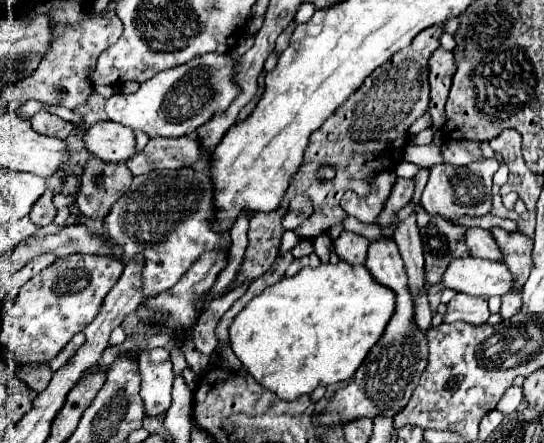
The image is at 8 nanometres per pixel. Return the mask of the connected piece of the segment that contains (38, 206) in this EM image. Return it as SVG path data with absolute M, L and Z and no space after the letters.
M44 192L38 200L36 200L36 204L32 206L32 210L30 210L30 220L36 224L36 226L48 226L52 220L54 220L54 216L56 216L56 208L52 206L52 192Z

